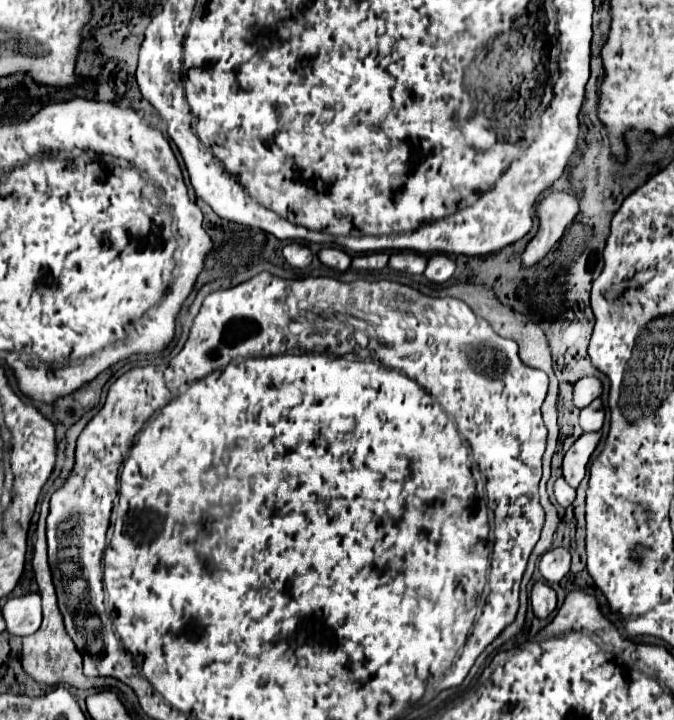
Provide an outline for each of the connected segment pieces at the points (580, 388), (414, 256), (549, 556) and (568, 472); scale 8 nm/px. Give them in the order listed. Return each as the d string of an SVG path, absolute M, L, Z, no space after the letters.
M582 377L574 385L574 405L584 409L588 403L592 403L602 393L602 383L596 377Z
M404 251L404 253L392 253L390 261L388 261L388 267L394 269L394 271L404 271L404 273L418 275L418 273L424 273L426 263L428 263L426 255Z
M562 547L546 551L546 555L542 555L540 559L538 569L548 583L560 581L570 571L570 551Z
M602 431L596 433L584 433L582 437L578 437L578 441L568 449L568 453L564 455L564 479L576 489L580 485L580 481L586 475L586 467L590 461L590 455L594 453L594 449L598 447L602 439Z

